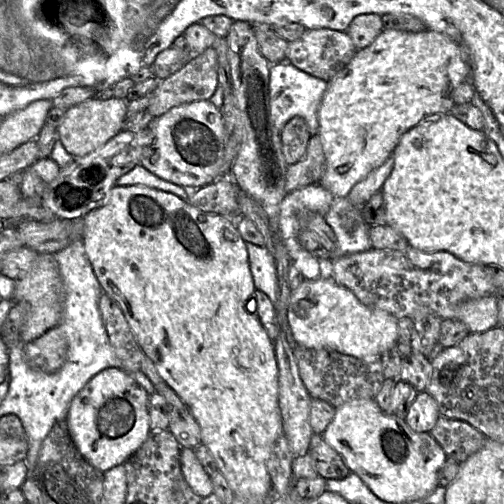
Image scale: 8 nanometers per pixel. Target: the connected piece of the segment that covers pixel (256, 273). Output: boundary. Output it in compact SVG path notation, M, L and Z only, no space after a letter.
M246 244L249 267L256 290L265 293L271 303L276 305L279 296L276 264L273 255L265 247Z

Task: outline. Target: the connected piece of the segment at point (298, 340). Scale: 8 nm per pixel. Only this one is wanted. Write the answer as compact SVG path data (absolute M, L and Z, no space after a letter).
M334 279L304 280L297 289L290 291L287 319L294 344L305 348L330 349L365 361L375 361L398 344L397 318L362 304Z

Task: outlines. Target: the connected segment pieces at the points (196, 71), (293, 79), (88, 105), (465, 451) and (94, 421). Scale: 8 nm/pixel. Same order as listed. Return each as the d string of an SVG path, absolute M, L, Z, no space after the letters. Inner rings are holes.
M213 48L206 49L198 56L192 57L176 73L159 82L153 91L148 106L149 113L153 118L159 118L174 107L201 100L209 100L218 86L218 61L217 53Z
M289 62L270 65L269 73L269 116L272 124L281 133L293 117L302 117L311 137L319 133L318 109L328 88L328 83L299 70Z
M92 97L69 108L58 127L58 140L73 157L83 157L105 145L124 129L128 101L112 97L101 100Z
M440 416L429 434L441 446L447 458L459 463L479 451L488 440L466 422Z
M107 368L92 377L73 398L65 421L83 457L105 473L123 464L148 438L149 394L125 370Z

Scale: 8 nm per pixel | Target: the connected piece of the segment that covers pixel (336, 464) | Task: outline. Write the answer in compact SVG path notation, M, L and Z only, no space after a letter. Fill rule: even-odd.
M313 434L308 454L311 456L319 476L325 479L344 479L350 474L342 456L323 437Z

